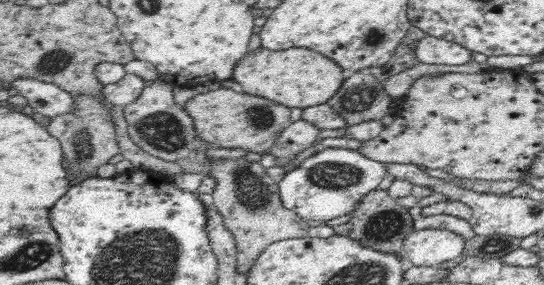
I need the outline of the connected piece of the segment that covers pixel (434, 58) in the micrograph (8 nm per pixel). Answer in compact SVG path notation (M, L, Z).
M426 35L416 42L414 58L425 64L459 66L471 61L471 52L454 42Z

